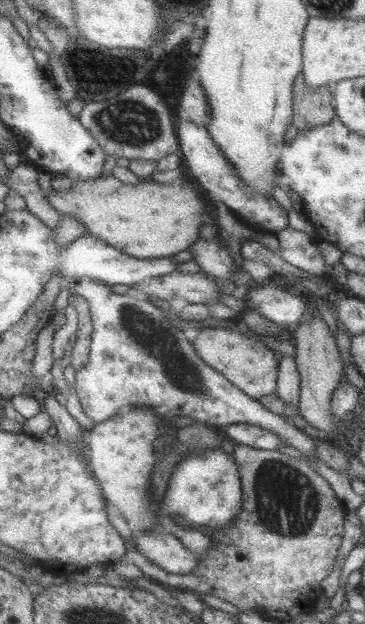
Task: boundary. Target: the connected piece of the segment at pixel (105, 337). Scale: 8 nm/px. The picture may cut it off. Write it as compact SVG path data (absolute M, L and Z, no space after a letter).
M77 278L69 279L71 287L74 288L75 293L81 298L85 298L90 303L90 310L92 311L92 317L94 321L94 333L92 336L92 345L91 345L91 356L89 357L88 365L84 370L79 370L76 372L76 393L80 399L80 404L85 411L85 414L94 421L95 425L98 425L101 422L107 422L109 418L115 417L117 414L124 412L126 409L131 409L134 407L148 407L155 410L163 411L164 413L172 414L175 416L187 416L193 420L198 420L203 422L208 426L218 426L218 425L231 425L231 424L251 424L255 426L262 427L263 429L268 429L273 433L276 433L279 437L282 437L286 443L291 447L296 447L303 456L307 458L317 458L317 445L316 440L313 440L309 435L305 434L299 427L291 425L287 418L284 415L278 414L277 412L271 411L269 408L264 407L259 400L255 400L252 396L247 395L241 391L239 387L236 387L231 380L226 379L220 371L217 371L216 368L210 367L205 361L199 356L199 353L194 347L194 343L189 341L185 337L185 333L175 327L167 315L157 305L153 305L151 301L147 301L142 296L137 296L136 294L129 293L124 295L118 295L111 291L111 286L102 281L93 281L92 279L81 279L80 281Z

